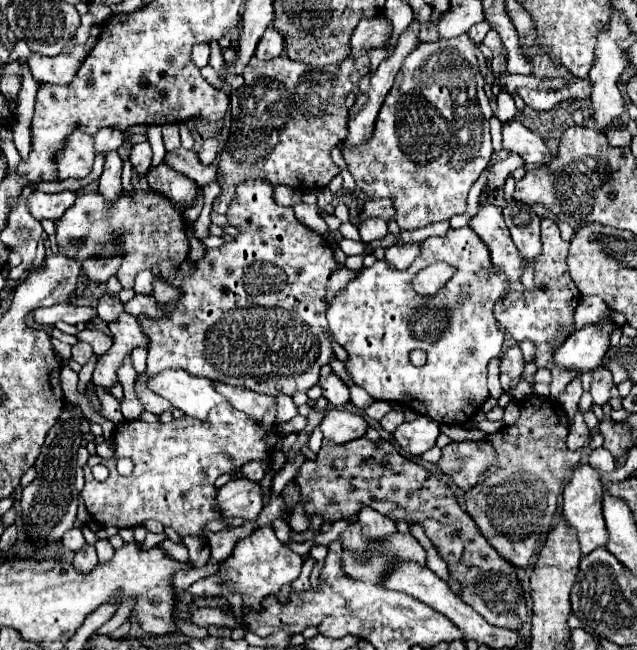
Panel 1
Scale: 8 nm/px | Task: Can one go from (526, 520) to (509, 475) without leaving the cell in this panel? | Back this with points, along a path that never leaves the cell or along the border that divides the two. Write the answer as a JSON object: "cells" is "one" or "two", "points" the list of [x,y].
{"cells":"one","points":[[516,500]]}

